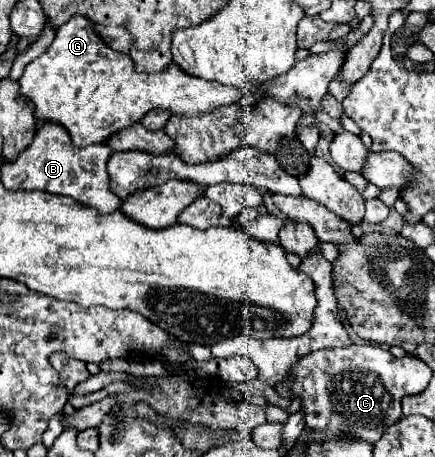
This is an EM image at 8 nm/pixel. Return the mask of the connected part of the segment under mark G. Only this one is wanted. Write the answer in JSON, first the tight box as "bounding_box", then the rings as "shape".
{"bounding_box":[21,16,245,146],"shape":[[[71,16],[69,22],[57,28],[53,44],[47,48],[45,54],[35,58],[33,62],[27,64],[21,80],[21,94],[33,100],[35,104],[35,118],[37,120],[51,120],[59,122],[65,126],[65,130],[71,134],[71,140],[75,146],[89,146],[89,144],[99,144],[105,142],[113,132],[119,132],[135,122],[139,122],[145,112],[163,108],[169,110],[171,114],[179,116],[203,116],[207,112],[215,112],[221,106],[235,104],[245,96],[243,88],[237,86],[225,86],[215,80],[203,80],[197,76],[191,76],[179,68],[179,64],[171,62],[165,70],[157,74],[147,74],[147,72],[137,72],[135,62],[131,56],[113,50],[107,46],[101,36],[94,30],[94,24],[83,16]]]}

